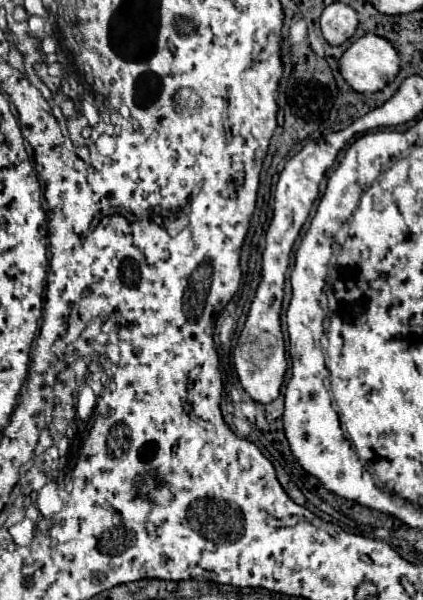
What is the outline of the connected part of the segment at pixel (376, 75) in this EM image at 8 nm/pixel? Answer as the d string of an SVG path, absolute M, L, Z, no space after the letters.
M372 33L358 37L340 57L340 75L358 93L380 91L386 83L390 83L398 75L398 71L400 71L400 57L392 47L392 43Z

